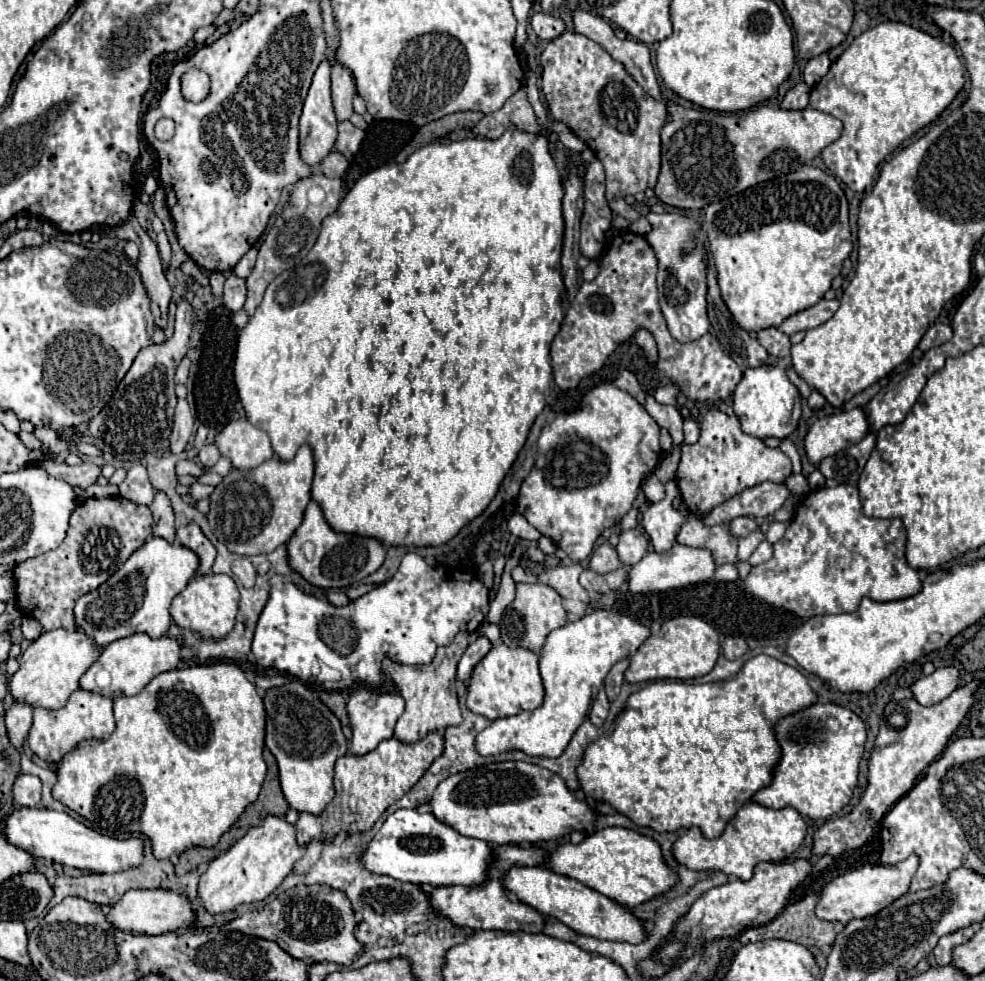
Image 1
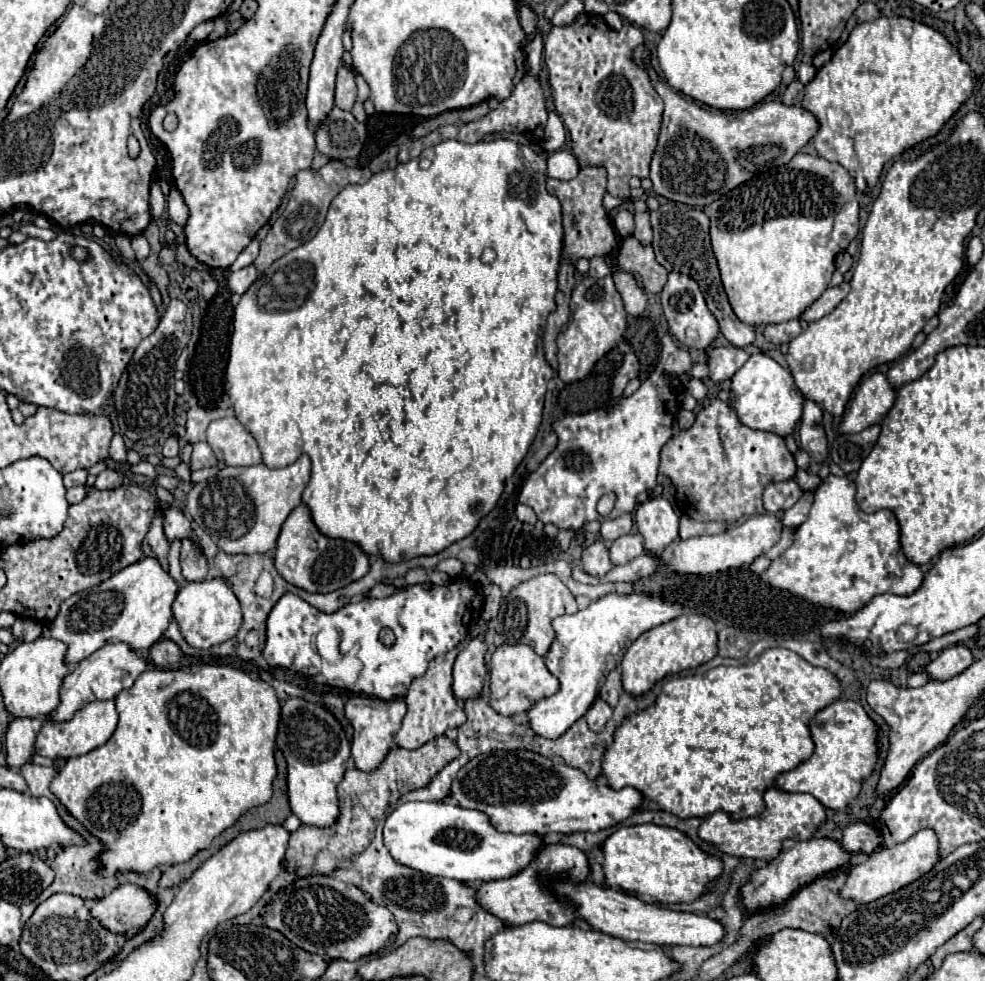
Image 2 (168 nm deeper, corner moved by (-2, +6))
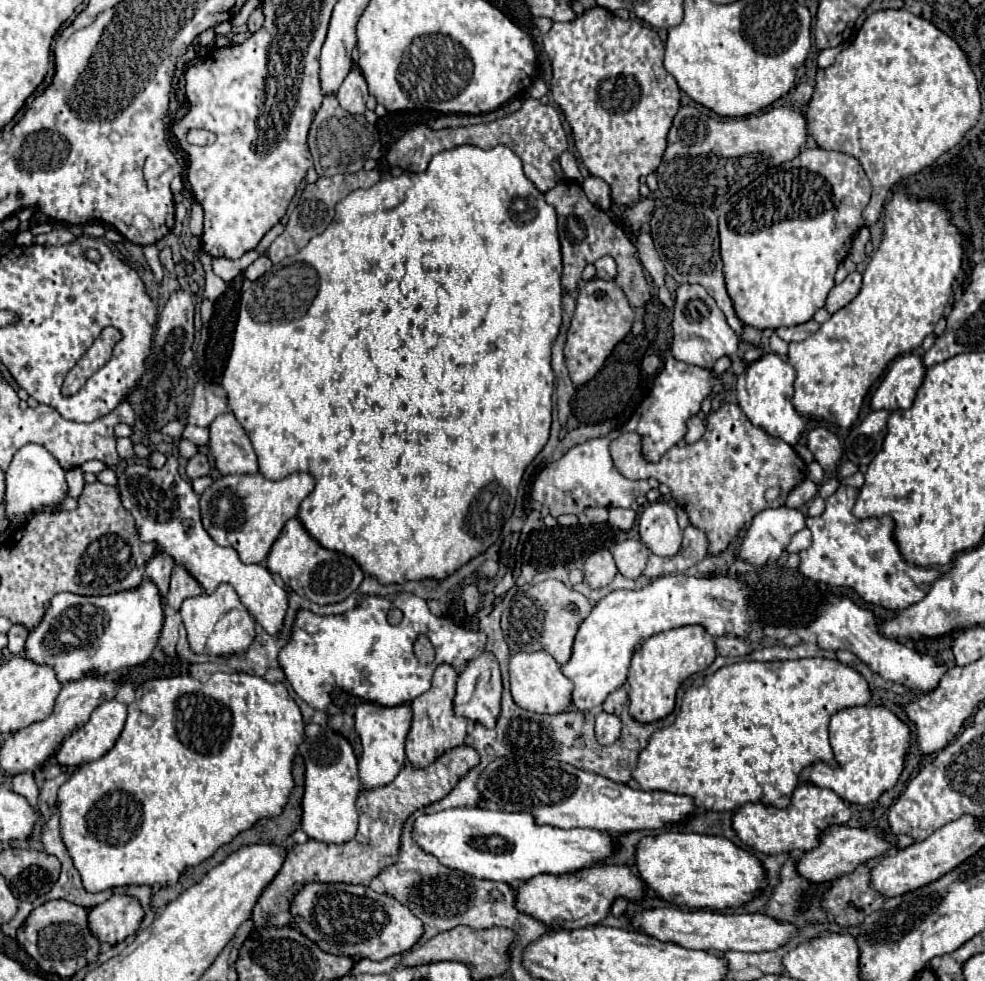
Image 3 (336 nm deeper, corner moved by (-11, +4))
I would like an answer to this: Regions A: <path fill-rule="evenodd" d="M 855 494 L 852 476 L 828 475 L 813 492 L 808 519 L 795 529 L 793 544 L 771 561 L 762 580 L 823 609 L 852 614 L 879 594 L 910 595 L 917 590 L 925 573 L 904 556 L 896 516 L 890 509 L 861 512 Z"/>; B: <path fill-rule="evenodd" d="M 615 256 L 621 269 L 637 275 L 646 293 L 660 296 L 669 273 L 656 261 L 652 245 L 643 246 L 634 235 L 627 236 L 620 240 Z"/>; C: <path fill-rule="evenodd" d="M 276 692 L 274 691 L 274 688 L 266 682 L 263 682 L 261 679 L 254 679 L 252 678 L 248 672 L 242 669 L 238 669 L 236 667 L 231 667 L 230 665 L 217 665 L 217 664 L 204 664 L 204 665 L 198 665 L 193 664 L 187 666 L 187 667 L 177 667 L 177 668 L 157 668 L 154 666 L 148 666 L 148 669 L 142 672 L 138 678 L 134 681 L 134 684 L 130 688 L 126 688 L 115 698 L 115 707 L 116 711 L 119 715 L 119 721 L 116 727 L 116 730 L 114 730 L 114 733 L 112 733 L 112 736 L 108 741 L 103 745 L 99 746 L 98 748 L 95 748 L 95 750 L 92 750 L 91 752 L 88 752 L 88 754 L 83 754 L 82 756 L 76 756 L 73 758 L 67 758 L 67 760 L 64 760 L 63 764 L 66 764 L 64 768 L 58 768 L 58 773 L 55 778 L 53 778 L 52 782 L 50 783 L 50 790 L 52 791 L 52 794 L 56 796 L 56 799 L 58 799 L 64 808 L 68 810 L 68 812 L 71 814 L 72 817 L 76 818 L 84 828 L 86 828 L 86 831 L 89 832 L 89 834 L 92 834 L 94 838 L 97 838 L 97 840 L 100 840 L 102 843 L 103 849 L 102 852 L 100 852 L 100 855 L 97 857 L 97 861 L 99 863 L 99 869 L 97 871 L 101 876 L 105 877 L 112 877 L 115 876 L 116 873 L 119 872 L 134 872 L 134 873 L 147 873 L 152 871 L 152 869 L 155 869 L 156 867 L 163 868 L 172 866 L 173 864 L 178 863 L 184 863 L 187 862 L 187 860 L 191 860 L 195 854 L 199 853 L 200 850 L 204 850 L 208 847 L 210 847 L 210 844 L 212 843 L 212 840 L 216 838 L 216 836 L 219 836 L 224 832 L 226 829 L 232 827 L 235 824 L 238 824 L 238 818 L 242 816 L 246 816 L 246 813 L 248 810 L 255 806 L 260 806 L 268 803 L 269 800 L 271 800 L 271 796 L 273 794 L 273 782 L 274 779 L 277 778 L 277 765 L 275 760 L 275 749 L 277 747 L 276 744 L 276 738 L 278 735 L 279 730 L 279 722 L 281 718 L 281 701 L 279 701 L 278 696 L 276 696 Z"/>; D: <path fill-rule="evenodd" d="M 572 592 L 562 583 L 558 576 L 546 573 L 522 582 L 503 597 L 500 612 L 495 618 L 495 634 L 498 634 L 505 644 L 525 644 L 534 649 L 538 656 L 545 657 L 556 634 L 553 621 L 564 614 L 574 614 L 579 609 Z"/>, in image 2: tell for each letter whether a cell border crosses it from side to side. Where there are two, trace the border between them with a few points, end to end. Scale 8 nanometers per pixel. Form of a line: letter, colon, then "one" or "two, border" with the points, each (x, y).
A: one
B: one
C: one
D: one

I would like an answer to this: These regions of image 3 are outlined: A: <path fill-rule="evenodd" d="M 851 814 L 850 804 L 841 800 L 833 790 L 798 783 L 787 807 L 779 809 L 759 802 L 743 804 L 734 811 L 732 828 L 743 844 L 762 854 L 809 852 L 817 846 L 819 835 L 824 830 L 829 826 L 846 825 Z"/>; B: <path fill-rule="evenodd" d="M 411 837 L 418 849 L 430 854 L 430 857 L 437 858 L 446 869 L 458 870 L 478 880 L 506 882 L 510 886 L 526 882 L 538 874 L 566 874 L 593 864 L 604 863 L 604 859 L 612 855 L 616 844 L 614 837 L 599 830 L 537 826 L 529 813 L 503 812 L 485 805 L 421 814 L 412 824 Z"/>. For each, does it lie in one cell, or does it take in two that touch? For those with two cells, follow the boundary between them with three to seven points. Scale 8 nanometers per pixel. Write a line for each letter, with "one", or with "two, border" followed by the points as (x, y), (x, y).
A: one
B: one

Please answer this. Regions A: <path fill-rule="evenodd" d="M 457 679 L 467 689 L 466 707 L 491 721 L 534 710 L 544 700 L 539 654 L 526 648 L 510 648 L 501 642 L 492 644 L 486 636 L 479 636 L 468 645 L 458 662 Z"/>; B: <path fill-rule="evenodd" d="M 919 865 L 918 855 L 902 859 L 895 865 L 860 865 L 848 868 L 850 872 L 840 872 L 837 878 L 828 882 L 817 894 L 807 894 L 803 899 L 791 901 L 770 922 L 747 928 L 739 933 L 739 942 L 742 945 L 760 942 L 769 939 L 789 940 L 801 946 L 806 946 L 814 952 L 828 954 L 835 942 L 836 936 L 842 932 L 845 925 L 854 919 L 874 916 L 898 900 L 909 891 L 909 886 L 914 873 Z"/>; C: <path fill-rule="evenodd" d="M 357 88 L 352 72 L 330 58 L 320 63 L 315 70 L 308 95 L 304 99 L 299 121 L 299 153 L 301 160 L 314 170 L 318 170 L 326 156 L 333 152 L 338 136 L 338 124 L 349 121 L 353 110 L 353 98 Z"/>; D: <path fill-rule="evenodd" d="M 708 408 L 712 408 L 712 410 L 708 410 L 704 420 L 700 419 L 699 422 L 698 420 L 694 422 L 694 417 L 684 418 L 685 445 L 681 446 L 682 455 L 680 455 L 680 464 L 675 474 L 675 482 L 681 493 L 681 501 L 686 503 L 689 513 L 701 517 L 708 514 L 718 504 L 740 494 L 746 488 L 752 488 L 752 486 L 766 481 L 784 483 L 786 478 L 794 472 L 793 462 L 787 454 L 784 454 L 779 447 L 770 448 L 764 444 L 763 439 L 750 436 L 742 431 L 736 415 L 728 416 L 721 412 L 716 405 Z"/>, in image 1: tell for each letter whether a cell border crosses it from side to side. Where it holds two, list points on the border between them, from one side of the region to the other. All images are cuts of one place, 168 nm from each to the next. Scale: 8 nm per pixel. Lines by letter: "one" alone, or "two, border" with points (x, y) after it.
A: two, border (494, 644), (473, 666), (468, 681), (464, 684)
B: two, border (816, 894), (817, 900), (813, 910), (815, 915), (824, 920), (839, 921), (844, 925)
C: two, border (331, 62), (330, 99), (338, 123)
D: two, border (699, 422), (699, 437), (693, 443), (685, 445)

